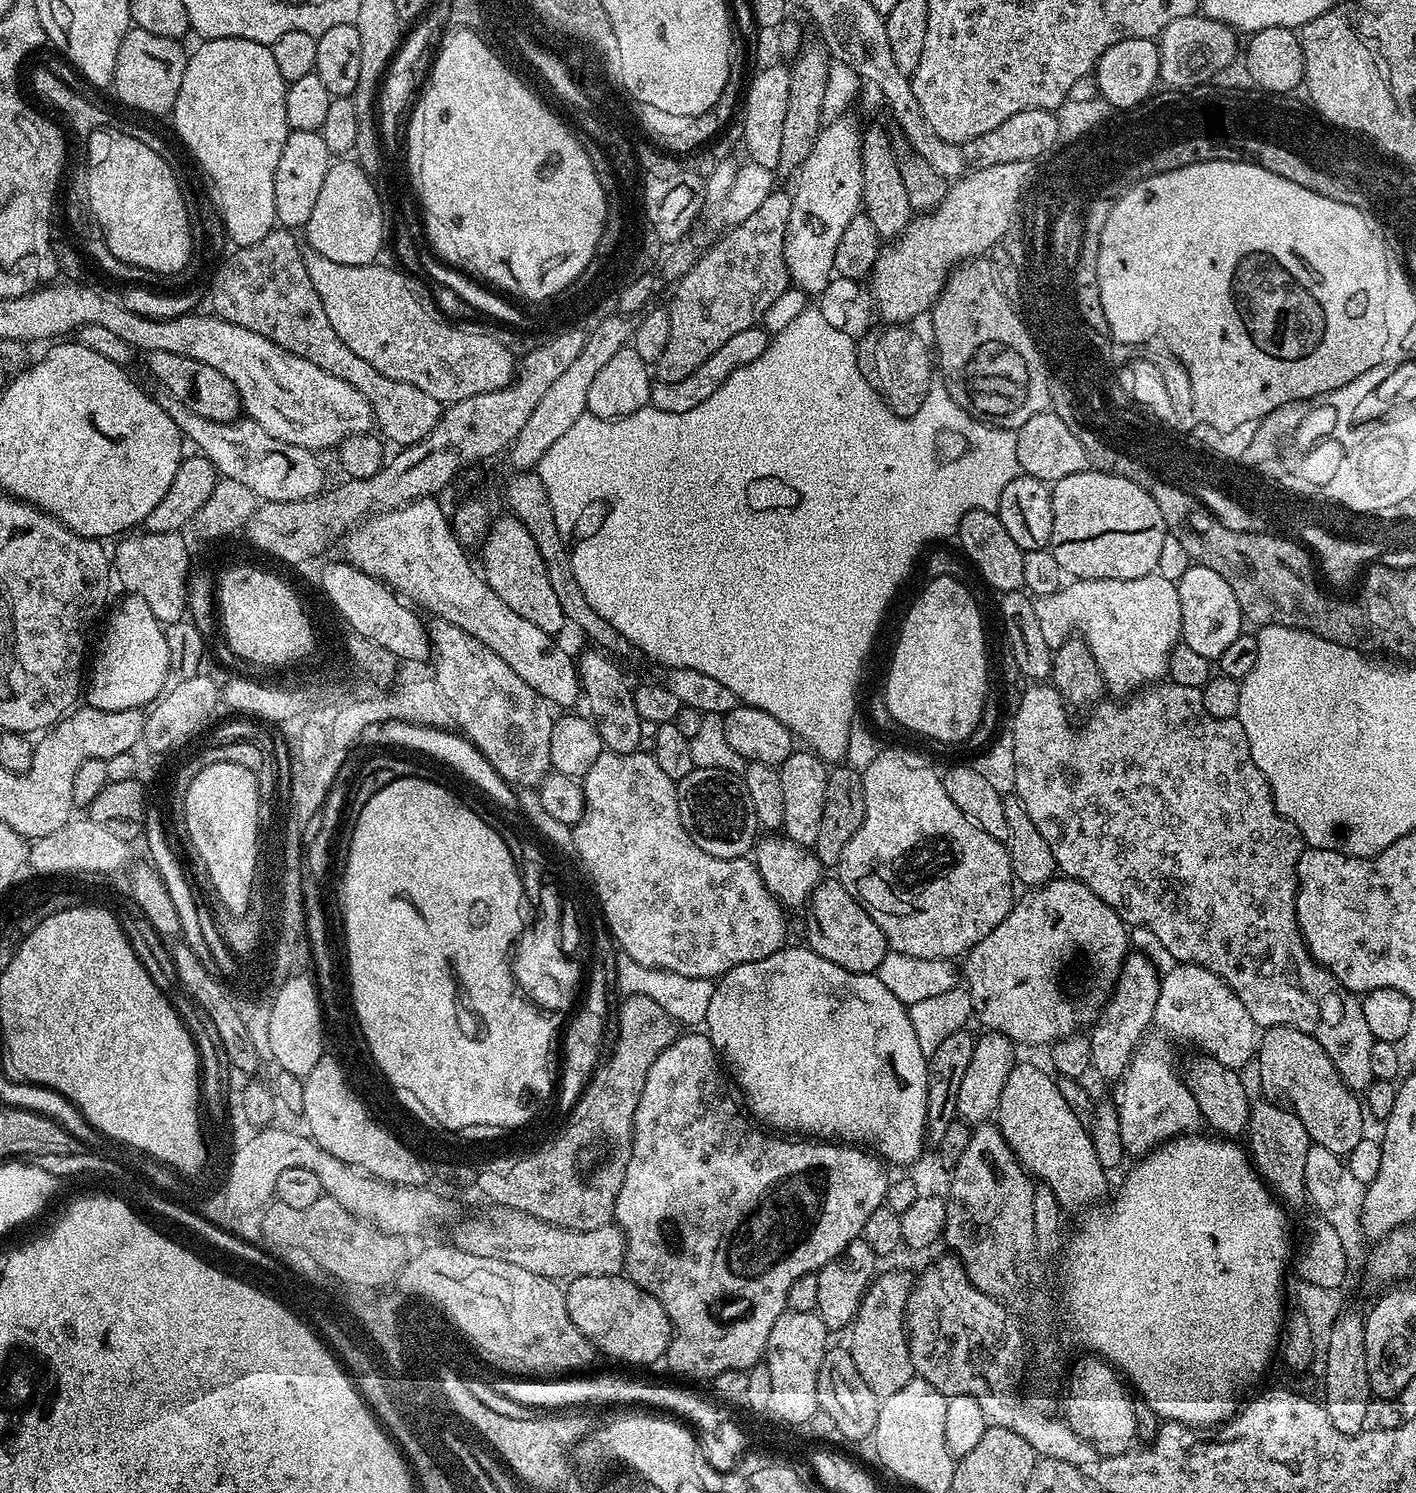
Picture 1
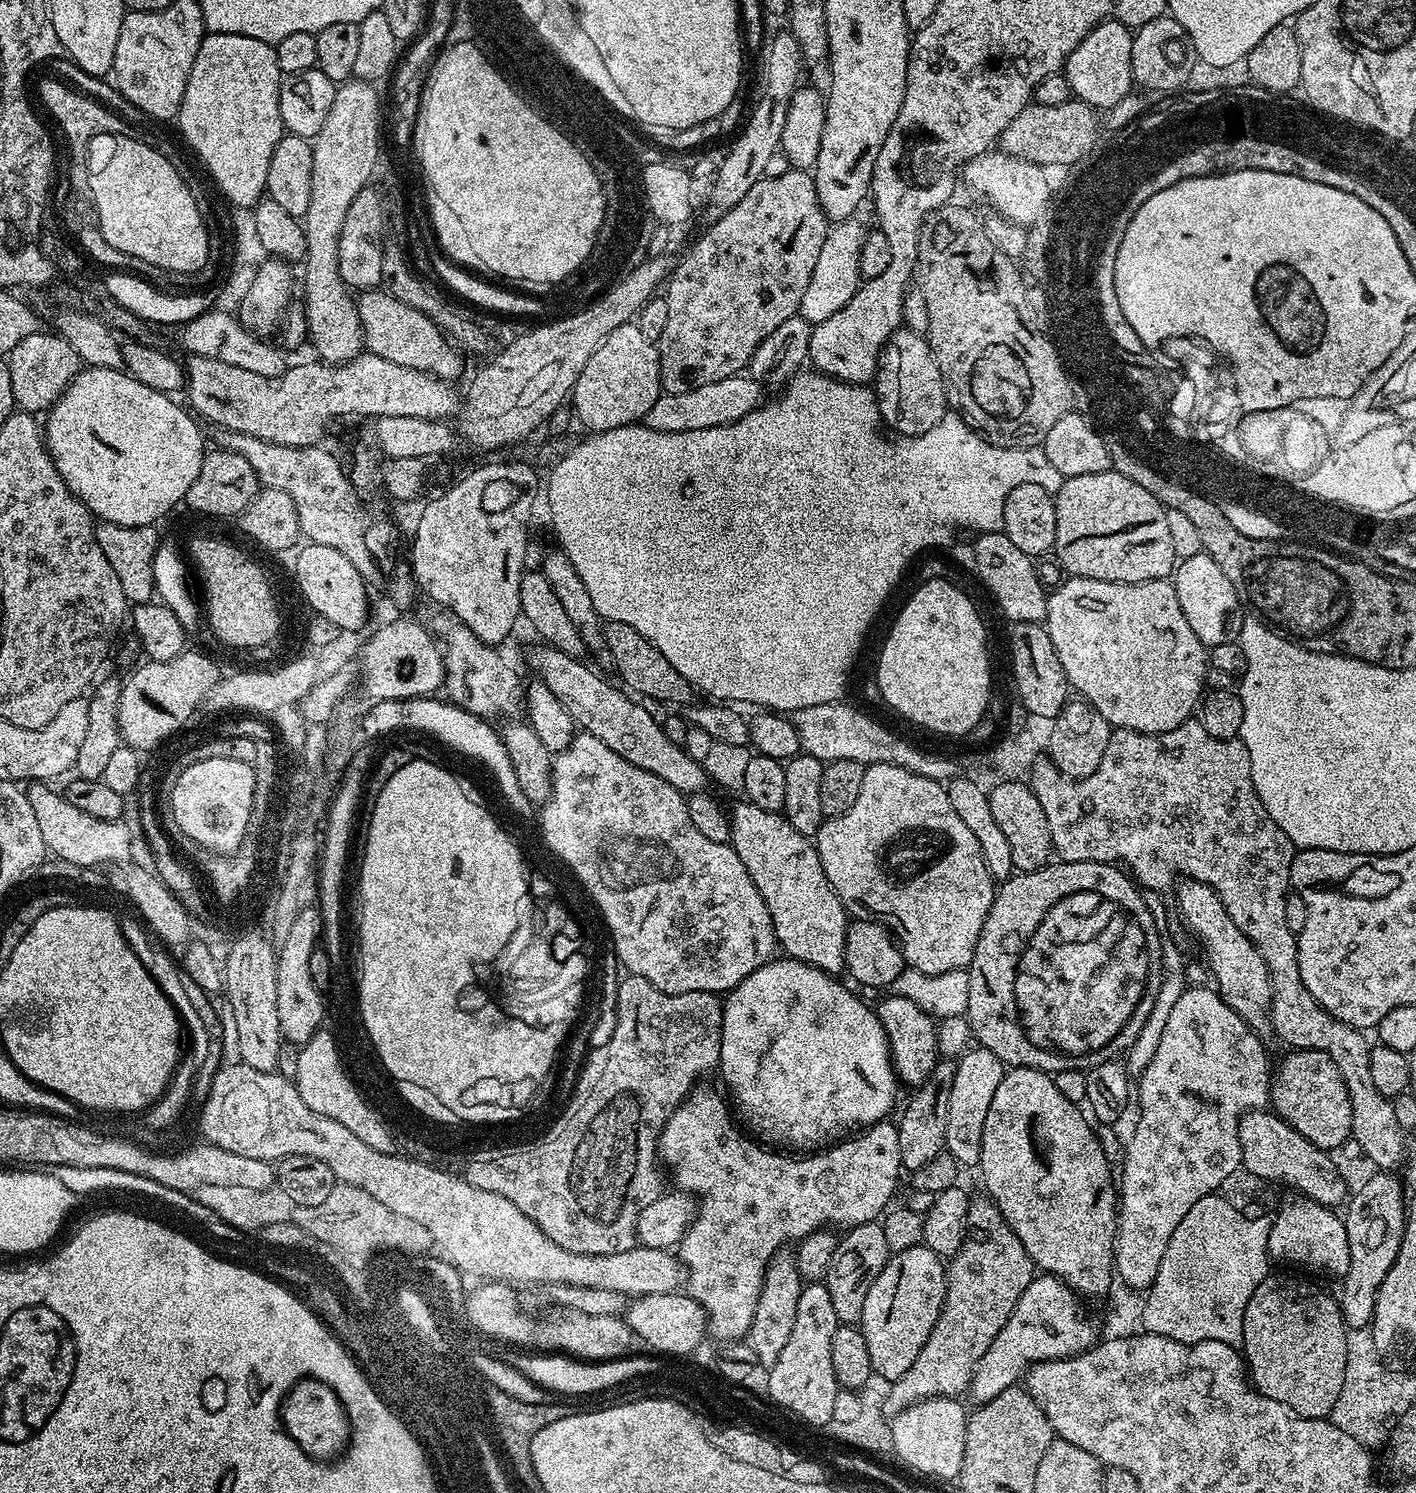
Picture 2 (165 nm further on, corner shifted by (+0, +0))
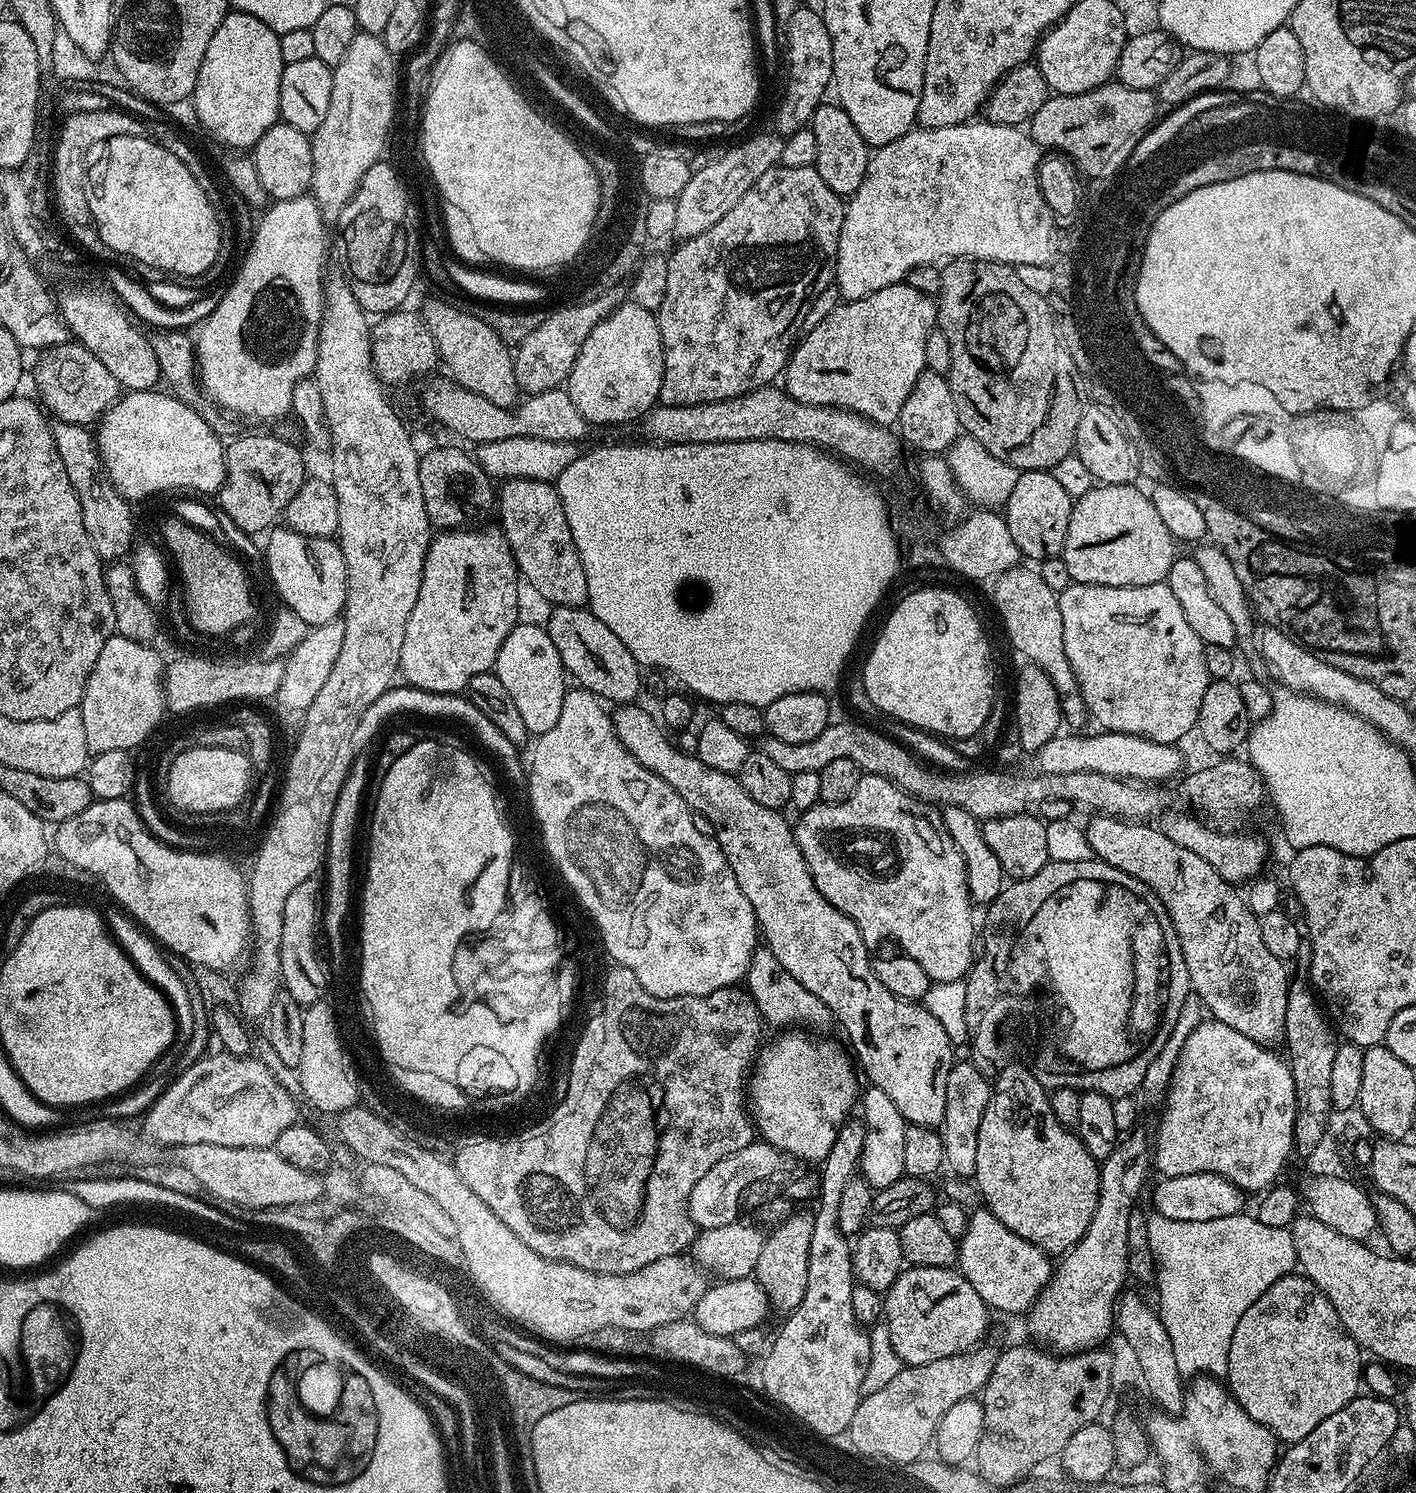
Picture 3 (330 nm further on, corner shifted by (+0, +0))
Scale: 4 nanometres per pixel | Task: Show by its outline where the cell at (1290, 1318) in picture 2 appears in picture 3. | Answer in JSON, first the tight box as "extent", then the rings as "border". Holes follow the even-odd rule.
{"extent":[1226,1274,1362,1445],"border":[[[1289,1274],[1278,1278],[1278,1282],[1274,1282],[1274,1286],[1270,1286],[1270,1290],[1266,1290],[1266,1294],[1262,1294],[1262,1298],[1258,1298],[1258,1302],[1254,1302],[1254,1306],[1250,1306],[1250,1310],[1246,1310],[1246,1314],[1242,1314],[1242,1319],[1234,1329],[1234,1338],[1230,1338],[1226,1387],[1230,1395],[1238,1402],[1238,1406],[1242,1406],[1242,1410],[1246,1410],[1246,1414],[1250,1414],[1250,1418],[1254,1418],[1259,1424],[1266,1426],[1275,1434],[1277,1441],[1290,1445],[1306,1438],[1306,1434],[1310,1434],[1310,1430],[1314,1430],[1314,1426],[1319,1426],[1324,1419],[1330,1418],[1330,1414],[1338,1414],[1338,1410],[1342,1410],[1342,1406],[1346,1406],[1351,1400],[1356,1399],[1362,1388],[1362,1359],[1360,1360],[1360,1355],[1362,1355],[1360,1345],[1354,1342],[1354,1338],[1346,1330],[1346,1326],[1342,1326],[1342,1318],[1338,1318],[1338,1310],[1334,1310],[1330,1298],[1326,1298],[1326,1294],[1322,1294],[1322,1290],[1318,1290],[1318,1286],[1314,1286],[1310,1277],[1303,1274]]]}

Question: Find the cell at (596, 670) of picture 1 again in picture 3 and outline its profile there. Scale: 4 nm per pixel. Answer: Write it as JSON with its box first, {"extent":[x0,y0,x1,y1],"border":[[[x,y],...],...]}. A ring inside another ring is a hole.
{"extent":[498,478,588,608],"border":[[[514,478],[505,480],[498,488],[498,512],[500,508],[499,527],[504,529],[504,537],[516,559],[516,567],[525,585],[536,588],[536,592],[552,606],[570,606],[583,608],[588,603],[586,590],[586,570],[582,570],[582,558],[578,558],[578,550],[574,546],[574,538],[570,534],[570,522],[566,522],[566,510],[562,506],[560,496],[555,487],[547,480],[531,480],[530,478]]]}

